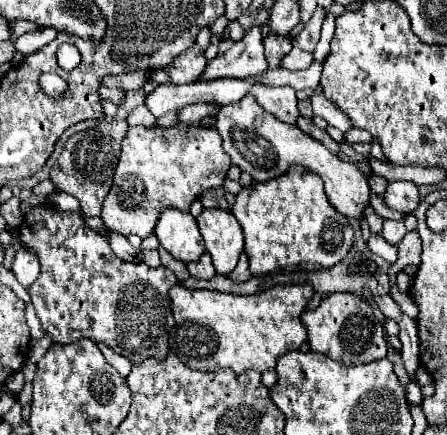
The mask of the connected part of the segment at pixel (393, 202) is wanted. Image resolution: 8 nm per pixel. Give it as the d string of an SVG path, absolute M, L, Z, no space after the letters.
M395 180L389 182L387 192L385 192L385 204L397 212L413 212L419 204L419 192L417 186L413 182L405 182L405 180Z

